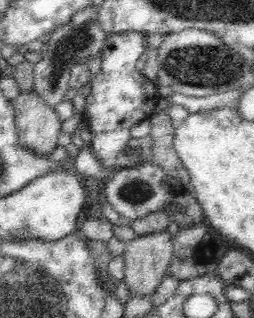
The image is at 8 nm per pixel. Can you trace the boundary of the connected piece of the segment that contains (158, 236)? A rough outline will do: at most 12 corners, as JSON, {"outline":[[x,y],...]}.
{"outline":[[168,229],[135,236],[123,254],[128,291],[149,297],[174,257]]}

